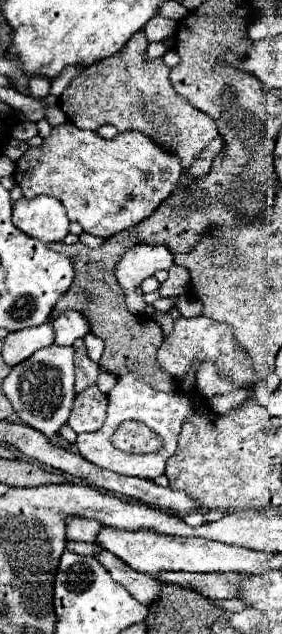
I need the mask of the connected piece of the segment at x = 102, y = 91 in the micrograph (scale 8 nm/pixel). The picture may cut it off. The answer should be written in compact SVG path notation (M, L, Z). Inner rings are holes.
M137 32L121 52L101 62L91 64L69 88L59 96L59 108L67 114L67 120L83 130L97 130L105 124L115 126L119 132L139 130L153 138L163 150L179 156L183 172L179 186L189 186L195 178L189 174L191 164L201 150L219 136L217 124L203 112L195 110L185 98L181 98L169 80L169 68L163 58L145 60L145 48L149 46L143 32Z

